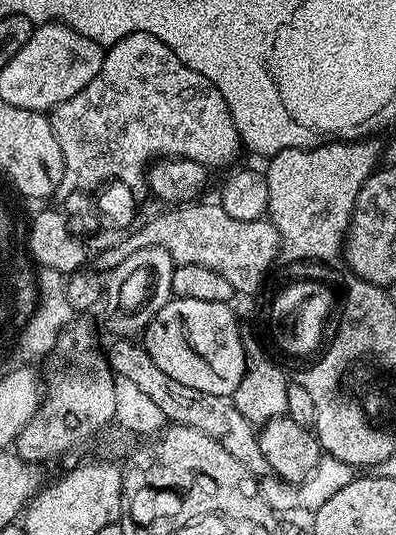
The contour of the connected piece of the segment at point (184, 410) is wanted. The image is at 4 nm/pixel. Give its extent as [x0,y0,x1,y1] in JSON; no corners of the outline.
[104,339,271,479]

